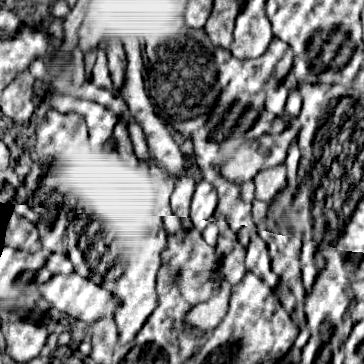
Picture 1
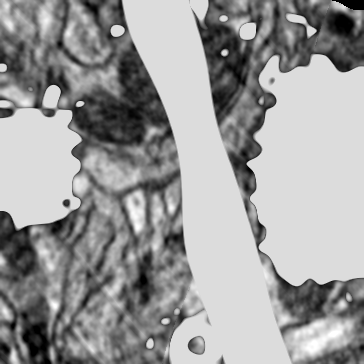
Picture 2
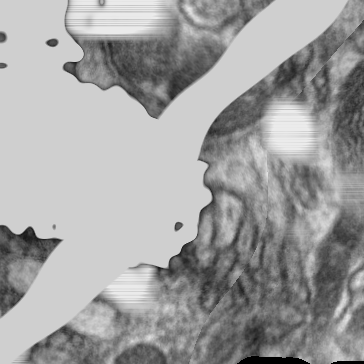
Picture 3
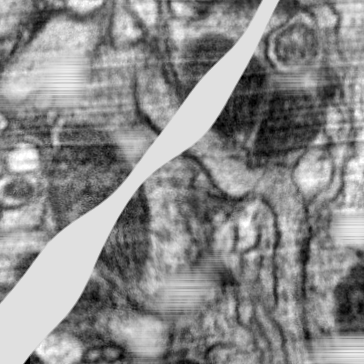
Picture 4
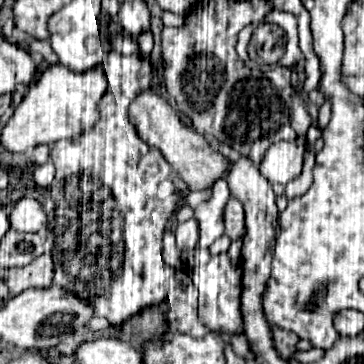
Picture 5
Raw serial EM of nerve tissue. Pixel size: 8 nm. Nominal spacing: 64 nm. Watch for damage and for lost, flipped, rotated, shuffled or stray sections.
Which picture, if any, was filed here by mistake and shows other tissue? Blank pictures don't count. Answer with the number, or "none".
none

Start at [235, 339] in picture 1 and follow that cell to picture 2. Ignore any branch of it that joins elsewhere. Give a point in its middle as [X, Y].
[93, 338]

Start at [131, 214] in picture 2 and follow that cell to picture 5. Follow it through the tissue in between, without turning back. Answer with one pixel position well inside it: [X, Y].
[211, 218]

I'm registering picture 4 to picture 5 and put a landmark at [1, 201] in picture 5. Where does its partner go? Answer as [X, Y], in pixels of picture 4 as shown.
[1, 144]

